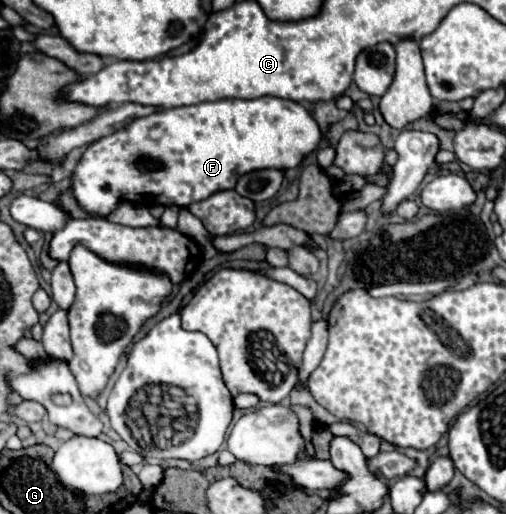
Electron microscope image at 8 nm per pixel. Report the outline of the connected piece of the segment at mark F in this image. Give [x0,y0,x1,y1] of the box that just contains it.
[71,96,319,218]

